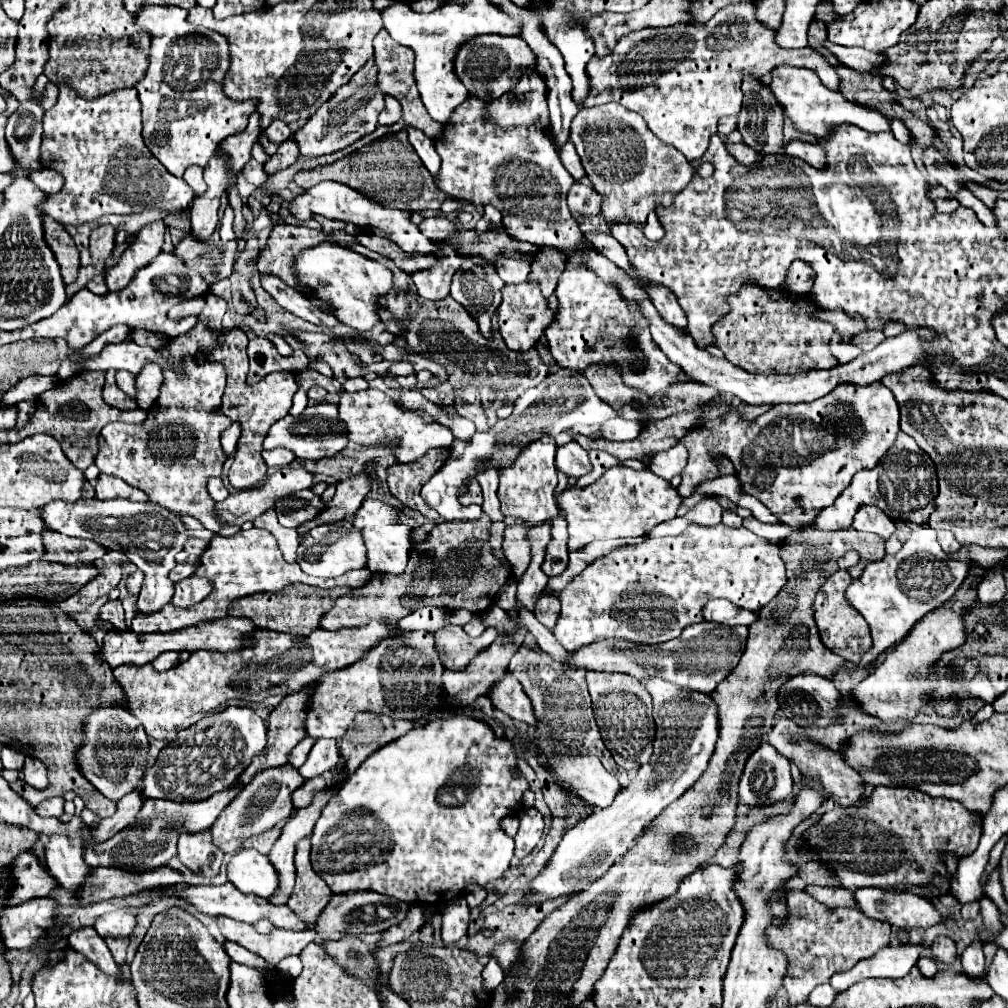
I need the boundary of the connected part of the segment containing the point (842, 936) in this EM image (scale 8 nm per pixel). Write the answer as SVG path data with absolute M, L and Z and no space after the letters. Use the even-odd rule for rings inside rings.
M792 890L786 894L788 898L788 918L786 924L776 926L772 924L768 930L768 940L774 948L780 948L788 956L788 978L784 980L784 988L788 990L790 1006L802 1004L808 1000L808 994L818 986L830 980L832 974L850 970L856 962L862 958L870 958L876 950L890 944L890 924L874 920L866 914L862 914L858 908L828 908L816 898L812 898L806 890Z

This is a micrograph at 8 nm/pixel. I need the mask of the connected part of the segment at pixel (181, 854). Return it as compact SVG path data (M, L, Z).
M208 830L198 834L182 834L178 840L178 858L194 874L202 874L206 878L218 876L222 856L222 850L212 844Z

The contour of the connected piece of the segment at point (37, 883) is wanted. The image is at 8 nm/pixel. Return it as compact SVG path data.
M22 852L20 856L16 856L10 868L14 868L14 892L10 894L6 906L18 906L30 898L46 896L56 886L56 880L38 864L32 852Z

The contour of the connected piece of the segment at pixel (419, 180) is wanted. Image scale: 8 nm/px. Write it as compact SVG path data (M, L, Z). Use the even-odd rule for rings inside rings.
M400 130L394 136L380 138L362 150L338 160L330 166L320 166L310 172L298 172L296 184L300 188L312 188L314 184L322 180L334 180L340 184L346 184L350 188L356 188L358 192L366 192L368 198L374 198L382 206L394 206L408 212L416 210L438 210L444 202L444 194L434 184L430 172L420 162L414 148L408 144L406 132Z

